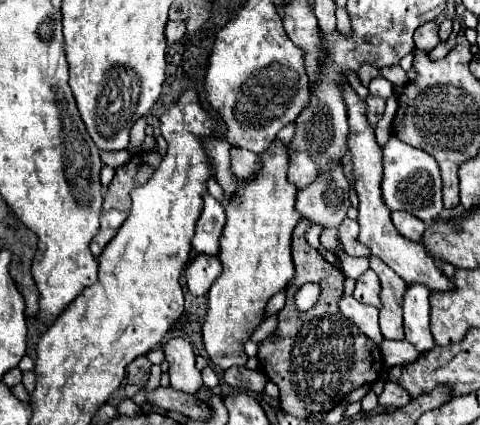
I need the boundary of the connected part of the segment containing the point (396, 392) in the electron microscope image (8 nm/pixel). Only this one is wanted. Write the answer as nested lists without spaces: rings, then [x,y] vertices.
[[[387,381],[383,393],[379,395],[381,407],[403,407],[409,401],[411,401],[409,393],[403,387],[399,387],[399,383],[395,383],[395,381]]]

